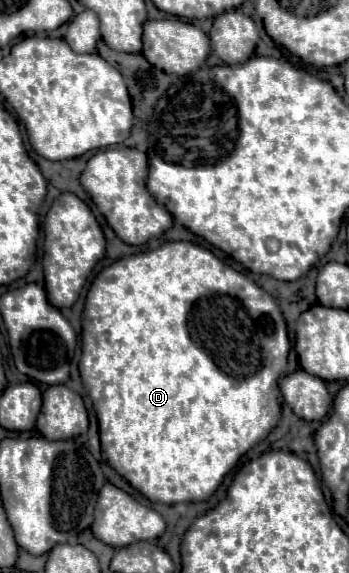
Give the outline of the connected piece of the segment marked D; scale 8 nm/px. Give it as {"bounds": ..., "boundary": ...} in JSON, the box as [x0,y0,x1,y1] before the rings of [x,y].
{"bounds":[79,241,289,505],"boundary":[[[171,241],[153,251],[143,251],[129,255],[125,259],[117,259],[115,263],[105,267],[97,275],[97,279],[93,281],[87,293],[81,339],[82,355],[79,361],[79,373],[93,401],[93,409],[97,413],[101,449],[107,455],[109,465],[121,477],[125,477],[133,489],[143,493],[147,499],[153,499],[153,503],[171,505],[183,501],[209,499],[215,493],[215,489],[221,485],[223,477],[235,467],[239,457],[245,455],[253,445],[263,441],[279,421],[282,396],[278,381],[285,373],[287,353],[289,353],[287,325],[281,315],[281,309],[265,289],[261,289],[255,281],[235,271],[233,267],[229,267],[225,261],[221,261],[201,245],[189,241]]]}

